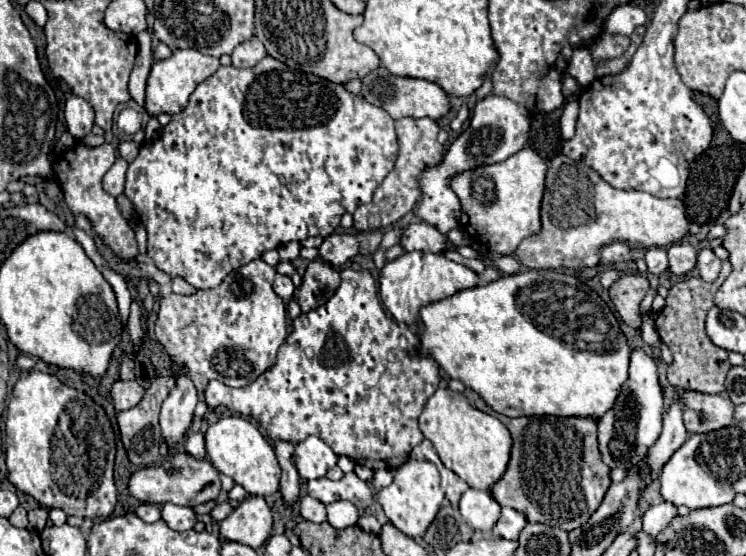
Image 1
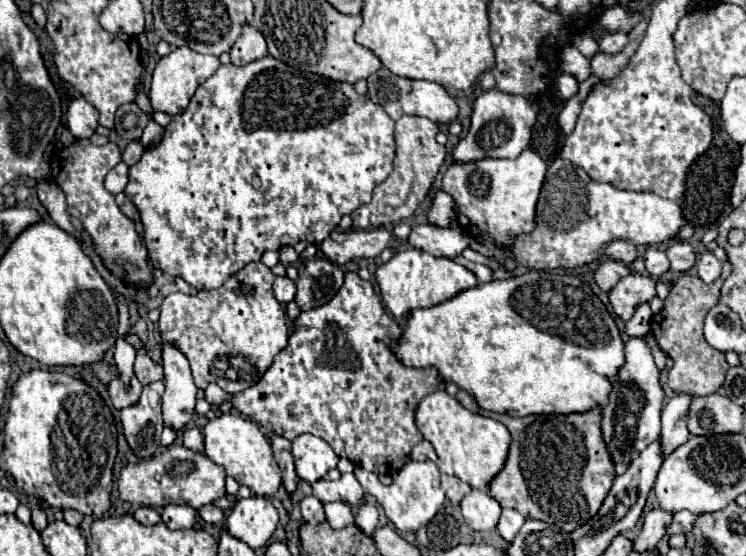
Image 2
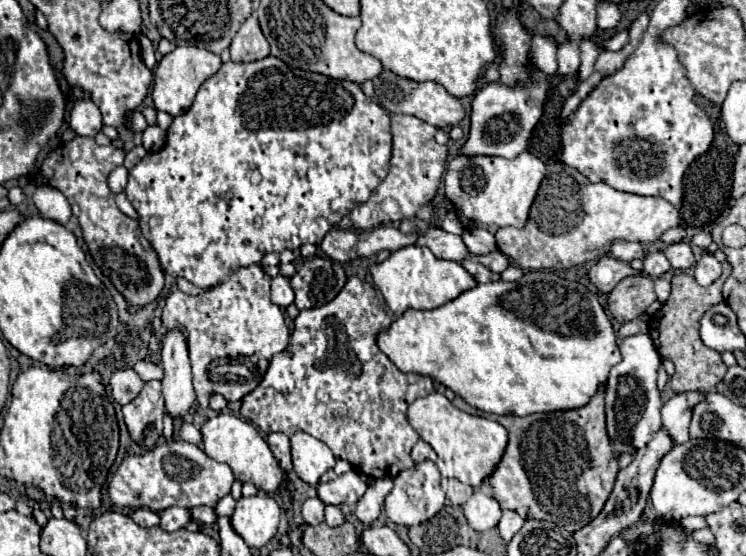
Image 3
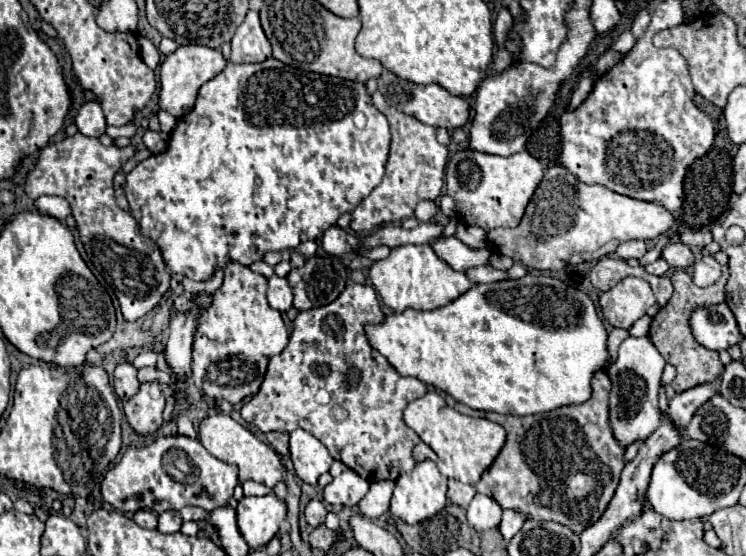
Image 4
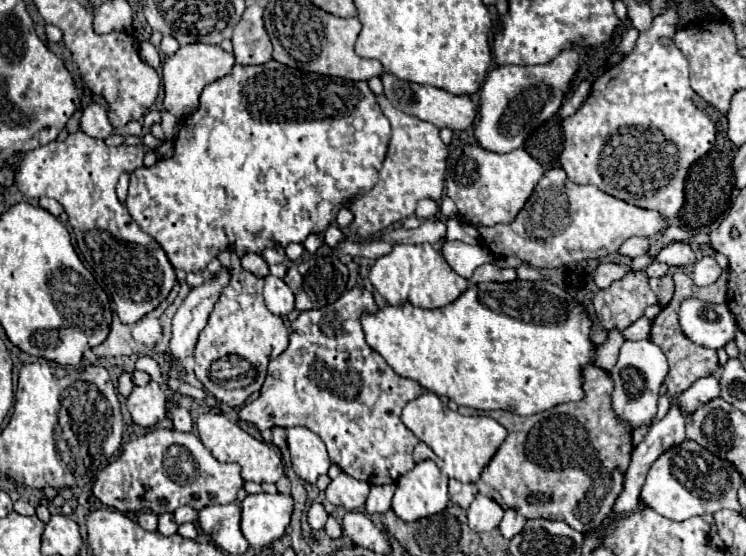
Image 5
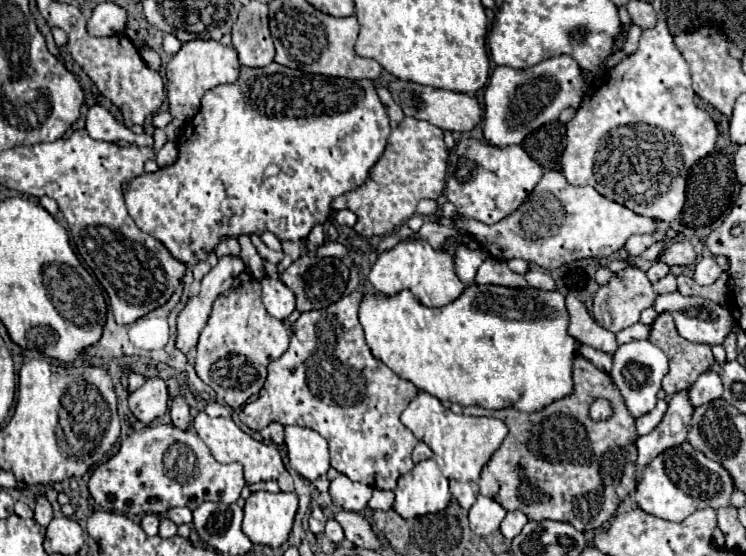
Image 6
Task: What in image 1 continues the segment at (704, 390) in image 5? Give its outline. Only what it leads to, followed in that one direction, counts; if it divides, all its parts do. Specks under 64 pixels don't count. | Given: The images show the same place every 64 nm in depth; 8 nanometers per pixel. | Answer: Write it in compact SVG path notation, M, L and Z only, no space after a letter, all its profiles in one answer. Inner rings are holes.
M676 400L664 414L664 428L658 442L650 448L652 474L658 474L668 458L686 442L688 432L682 424L682 400Z

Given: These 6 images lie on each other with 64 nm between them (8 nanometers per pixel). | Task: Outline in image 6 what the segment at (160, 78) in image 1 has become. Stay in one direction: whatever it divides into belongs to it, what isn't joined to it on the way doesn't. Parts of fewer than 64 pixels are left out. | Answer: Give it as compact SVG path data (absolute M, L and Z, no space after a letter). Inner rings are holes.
M192 40L182 44L182 48L172 56L166 66L168 78L168 104L170 114L180 122L190 122L198 110L202 96L218 84L234 84L240 76L238 52L234 46L224 46L216 40Z

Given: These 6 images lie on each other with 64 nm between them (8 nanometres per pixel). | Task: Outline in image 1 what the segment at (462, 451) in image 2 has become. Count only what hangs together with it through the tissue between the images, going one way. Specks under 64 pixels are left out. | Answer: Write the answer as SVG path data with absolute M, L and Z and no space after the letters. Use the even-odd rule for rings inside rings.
M438 388L426 400L418 422L420 432L434 444L442 464L458 474L468 486L490 490L492 484L504 474L510 458L512 436L498 418L472 408L464 394L452 392L448 388Z

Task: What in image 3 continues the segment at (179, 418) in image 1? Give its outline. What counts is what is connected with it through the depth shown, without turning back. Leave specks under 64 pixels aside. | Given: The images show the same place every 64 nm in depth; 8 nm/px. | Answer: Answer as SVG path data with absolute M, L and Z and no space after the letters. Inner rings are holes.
M172 328L166 334L162 342L162 366L166 374L162 380L166 410L172 416L186 416L196 402L196 392L192 386L188 340L184 328Z

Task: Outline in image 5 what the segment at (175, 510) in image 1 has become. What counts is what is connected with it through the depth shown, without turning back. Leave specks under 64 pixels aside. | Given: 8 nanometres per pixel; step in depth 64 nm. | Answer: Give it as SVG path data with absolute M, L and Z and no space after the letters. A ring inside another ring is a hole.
M160 514L158 518L160 518L160 524L158 524L158 532L160 532L160 534L164 534L164 536L176 534L178 524L174 522L174 516L172 516L172 514Z

